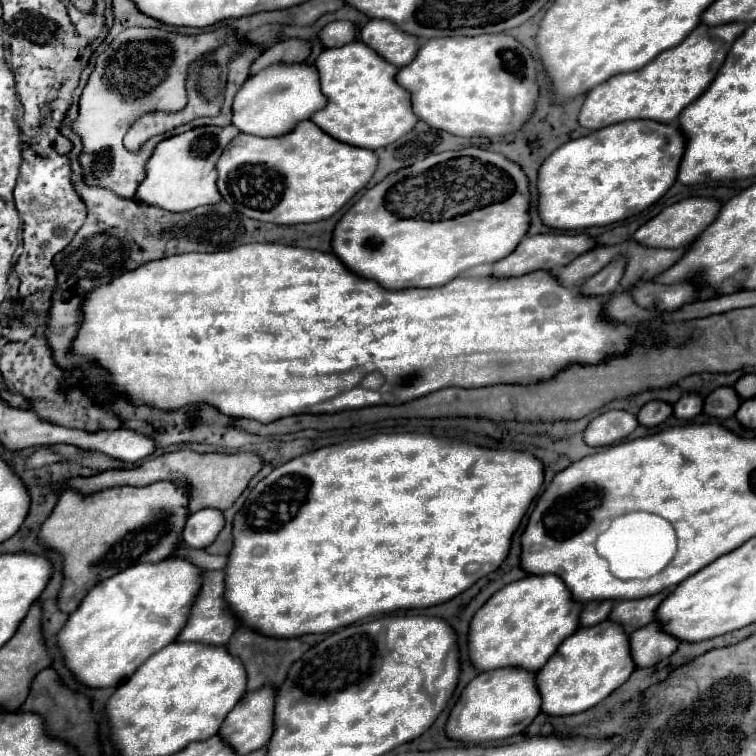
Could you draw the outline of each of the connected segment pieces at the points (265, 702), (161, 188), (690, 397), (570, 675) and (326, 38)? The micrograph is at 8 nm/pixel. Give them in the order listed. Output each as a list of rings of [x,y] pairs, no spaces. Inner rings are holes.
[[[274,689],[246,693],[228,713],[220,727],[220,737],[240,755],[264,747],[274,733]]]
[[[234,125],[228,127],[196,127],[186,133],[174,135],[158,143],[154,149],[148,165],[146,165],[146,179],[140,183],[136,191],[136,199],[148,205],[156,205],[168,211],[188,211],[200,205],[212,205],[222,201],[218,193],[216,179],[216,163],[222,155],[224,147],[238,135],[240,131]]]
[[[686,393],[674,403],[674,415],[678,419],[692,419],[702,411],[704,399],[698,393]]]
[[[602,621],[590,629],[578,629],[558,647],[536,675],[538,691],[542,695],[542,711],[548,715],[574,715],[586,711],[624,685],[632,671],[634,661],[630,661],[630,645],[626,645],[626,633],[622,633],[618,625]]]
[[[334,21],[328,23],[322,33],[320,39],[326,47],[338,47],[338,45],[346,45],[352,43],[356,39],[356,25],[352,21]]]

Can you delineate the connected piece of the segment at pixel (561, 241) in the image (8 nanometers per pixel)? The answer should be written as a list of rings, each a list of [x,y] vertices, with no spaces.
[[[542,233],[542,235],[528,235],[524,241],[520,241],[520,245],[514,249],[514,253],[510,253],[508,257],[504,257],[502,261],[498,261],[494,265],[494,275],[496,277],[518,277],[518,275],[526,275],[538,269],[550,269],[556,271],[560,267],[566,267],[570,261],[574,261],[576,257],[580,257],[580,253],[586,253],[590,249],[596,249],[598,243],[594,237],[586,235],[586,233],[578,233],[578,235],[566,235],[566,233]]]

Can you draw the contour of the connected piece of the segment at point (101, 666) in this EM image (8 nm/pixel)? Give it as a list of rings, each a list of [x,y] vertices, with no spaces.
[[[168,557],[154,565],[132,565],[130,569],[100,581],[58,633],[58,645],[64,651],[68,669],[88,687],[116,687],[126,681],[142,661],[178,639],[178,633],[186,627],[190,605],[194,605],[194,597],[202,587],[202,573],[204,569],[192,565],[188,557]]]

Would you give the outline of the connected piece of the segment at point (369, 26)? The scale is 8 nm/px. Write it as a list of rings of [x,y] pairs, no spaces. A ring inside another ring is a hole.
[[[386,19],[368,21],[360,29],[360,39],[396,67],[408,65],[420,49],[420,39],[410,33],[402,33],[402,29]]]

